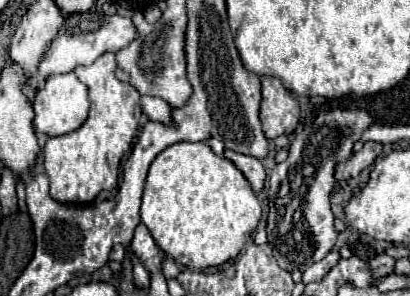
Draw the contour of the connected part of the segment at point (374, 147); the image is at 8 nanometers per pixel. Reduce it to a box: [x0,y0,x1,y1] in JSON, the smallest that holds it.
[335,142,383,182]

